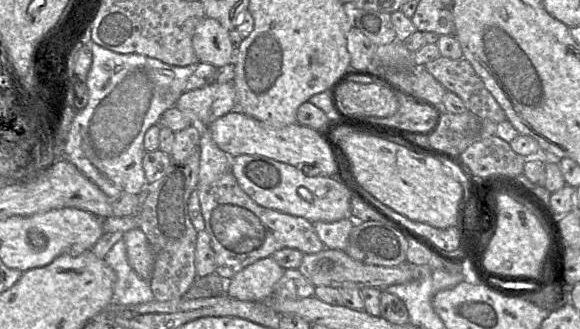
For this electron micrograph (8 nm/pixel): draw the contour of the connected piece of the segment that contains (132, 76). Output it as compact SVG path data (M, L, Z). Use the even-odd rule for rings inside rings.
M89 41L86 46L92 51L92 64L86 82L89 100L86 107L78 111L73 118L63 150L63 158L73 163L109 198L139 194L148 184L143 168L143 157L146 152L145 133L151 126L158 124L161 115L167 109L175 107L198 64L184 67L169 65L141 54L116 53L93 41Z

